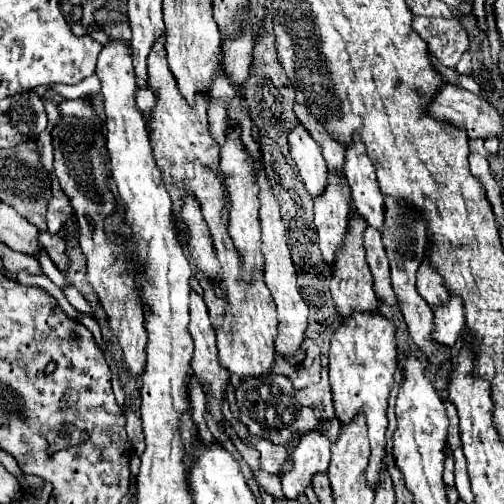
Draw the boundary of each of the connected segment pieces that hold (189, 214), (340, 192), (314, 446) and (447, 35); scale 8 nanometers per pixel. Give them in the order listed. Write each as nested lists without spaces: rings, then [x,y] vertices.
[[[192,195],[184,197],[184,207],[180,211],[186,227],[188,227],[188,243],[182,241],[184,255],[190,259],[194,269],[206,271],[212,277],[220,275],[220,263],[216,261],[214,247],[212,247],[212,237],[210,231],[204,223],[204,217],[200,213],[200,205]]]
[[[328,171],[328,185],[324,195],[314,199],[314,223],[320,235],[320,251],[328,265],[334,263],[334,255],[344,239],[350,205],[352,197],[348,183],[336,175],[336,171]]]
[[[308,431],[292,451],[292,469],[282,477],[284,495],[296,499],[312,483],[312,475],[326,471],[330,463],[330,439],[324,431]]]
[[[414,17],[412,29],[428,43],[428,51],[444,65],[456,67],[460,57],[468,51],[468,35],[456,19],[442,17]]]

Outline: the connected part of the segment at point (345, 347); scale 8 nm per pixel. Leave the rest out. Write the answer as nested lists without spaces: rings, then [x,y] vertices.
[[[380,311],[376,315],[352,315],[352,319],[344,319],[340,323],[340,327],[332,333],[330,337],[330,385],[332,385],[332,393],[334,393],[334,407],[336,407],[336,417],[340,419],[340,423],[350,423],[352,417],[358,411],[366,413],[366,421],[368,421],[368,437],[370,437],[370,465],[366,469],[368,475],[368,485],[376,487],[378,485],[378,475],[382,469],[382,457],[386,455],[386,407],[388,407],[388,395],[394,387],[394,371],[396,371],[396,325],[392,319],[384,317]]]

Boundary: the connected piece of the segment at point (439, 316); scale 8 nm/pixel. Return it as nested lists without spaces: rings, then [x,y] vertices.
[[[450,293],[448,303],[444,307],[436,307],[434,313],[434,335],[444,343],[444,347],[454,347],[460,333],[464,331],[464,303],[458,295]]]

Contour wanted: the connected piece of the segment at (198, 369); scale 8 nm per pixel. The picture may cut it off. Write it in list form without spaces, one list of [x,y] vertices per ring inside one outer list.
[[[194,291],[190,293],[190,335],[194,339],[194,357],[192,371],[198,375],[200,383],[206,389],[208,407],[222,427],[222,393],[228,383],[228,371],[218,363],[216,335],[212,331],[206,303]]]

